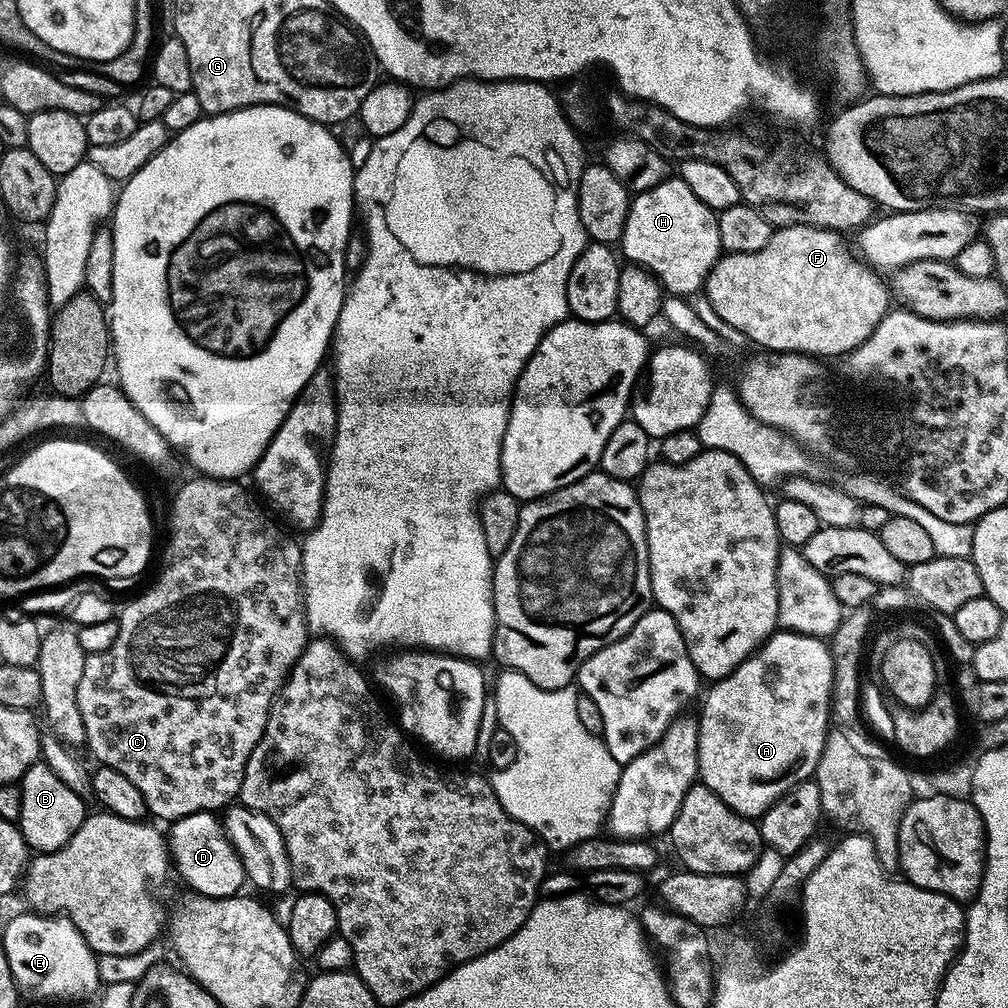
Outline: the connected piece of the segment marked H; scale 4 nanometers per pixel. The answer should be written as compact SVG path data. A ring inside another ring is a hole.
M669 178L650 190L637 192L631 197L628 205L626 226L619 242L619 247L624 248L623 259L633 265L647 268L659 280L665 293L691 297L691 292L699 293L703 289L710 270L722 255L716 217L717 213L713 212L710 206L706 206L702 198L695 196L694 190L690 190L686 182L678 178Z

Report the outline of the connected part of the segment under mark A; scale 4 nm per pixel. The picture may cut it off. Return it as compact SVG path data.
M777 630L752 653L748 659L734 669L729 676L724 676L721 680L715 681L711 685L708 697L704 700L704 705L698 711L700 729L698 730L698 773L699 783L705 784L730 810L749 818L759 818L764 815L771 804L782 799L790 789L802 780L809 779L815 773L820 755L824 749L824 740L828 737L830 727L830 705L832 703L832 653L829 645L819 636L803 636L801 632L790 632L787 630Z

